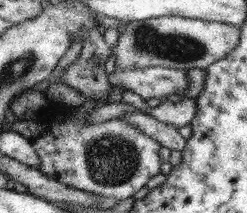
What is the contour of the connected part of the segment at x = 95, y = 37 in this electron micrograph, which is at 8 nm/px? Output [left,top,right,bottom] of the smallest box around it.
[63,26,112,100]

